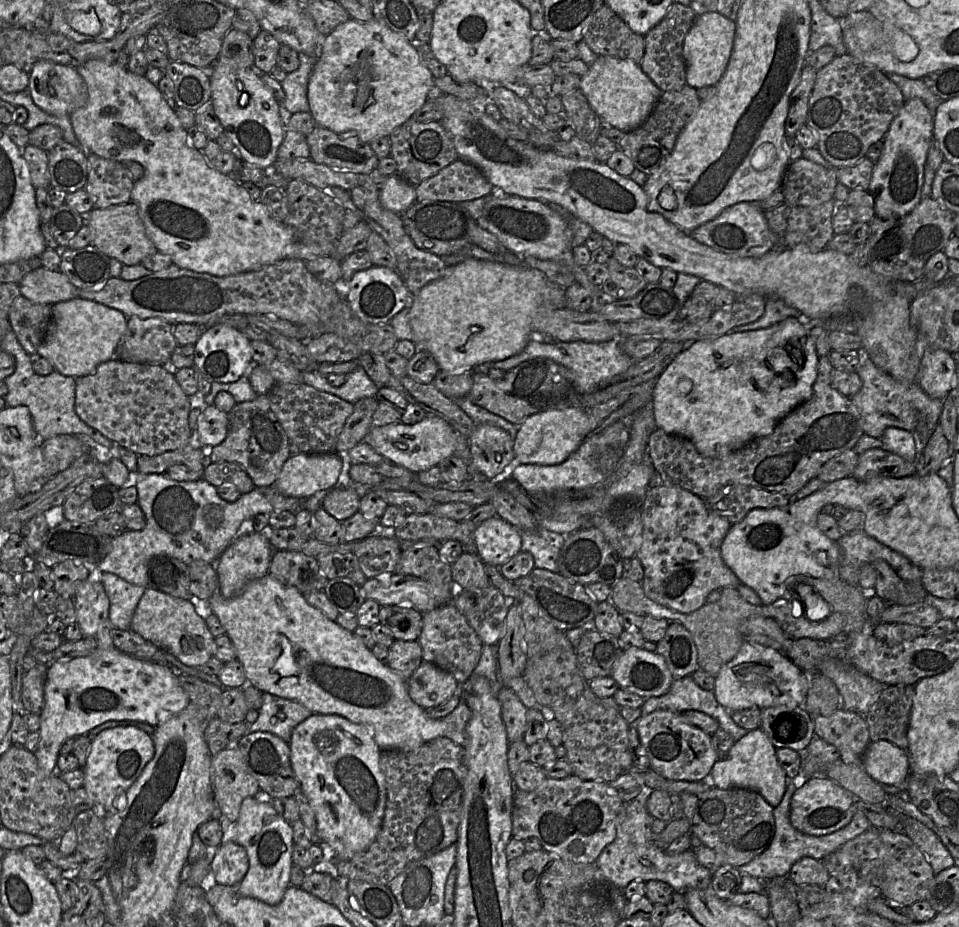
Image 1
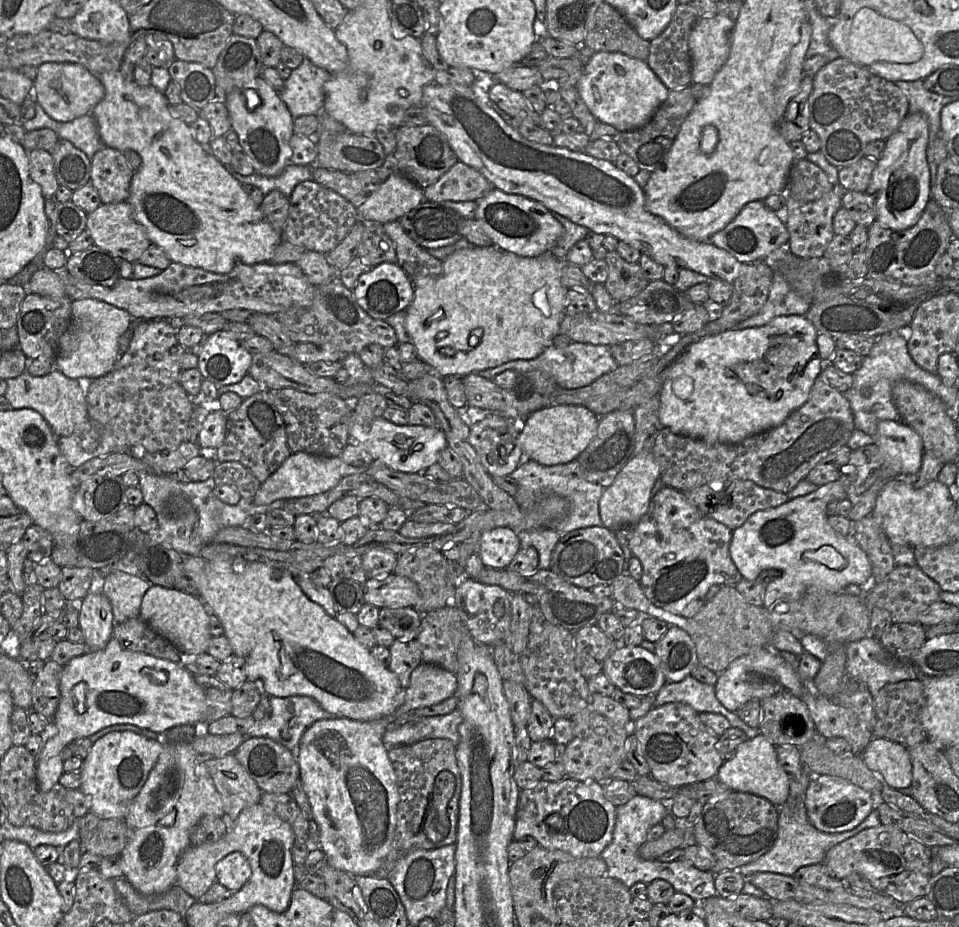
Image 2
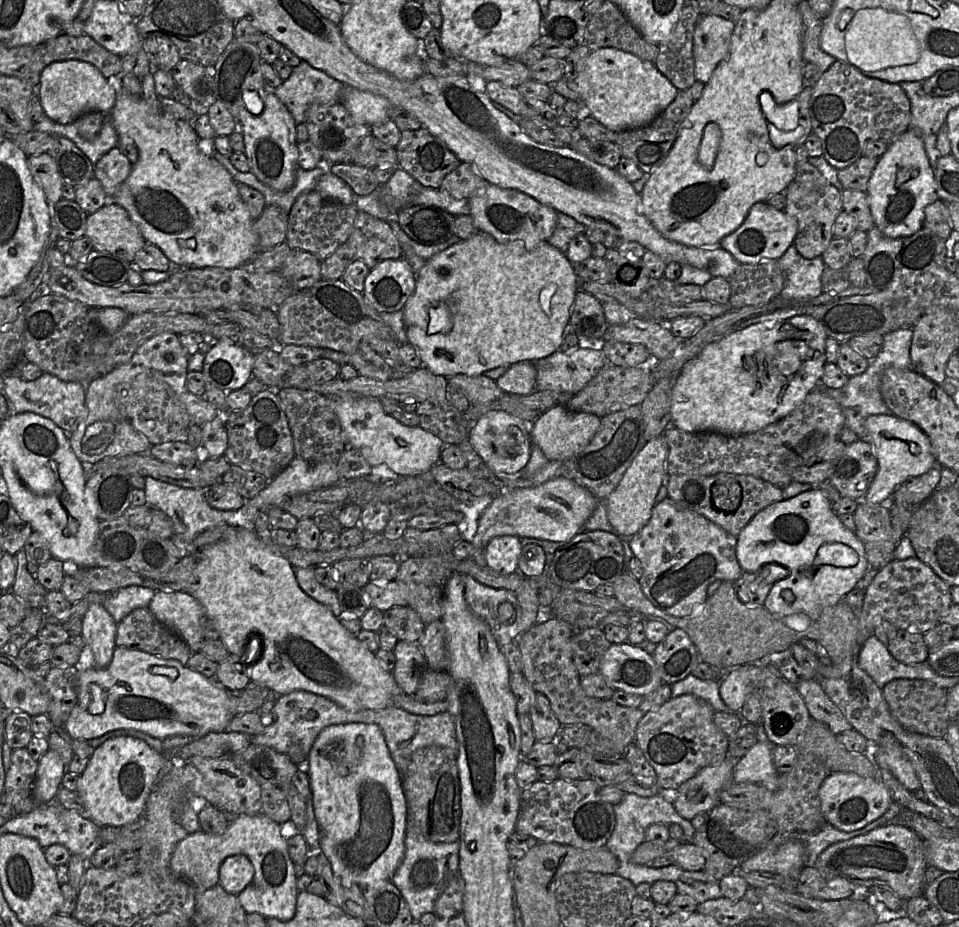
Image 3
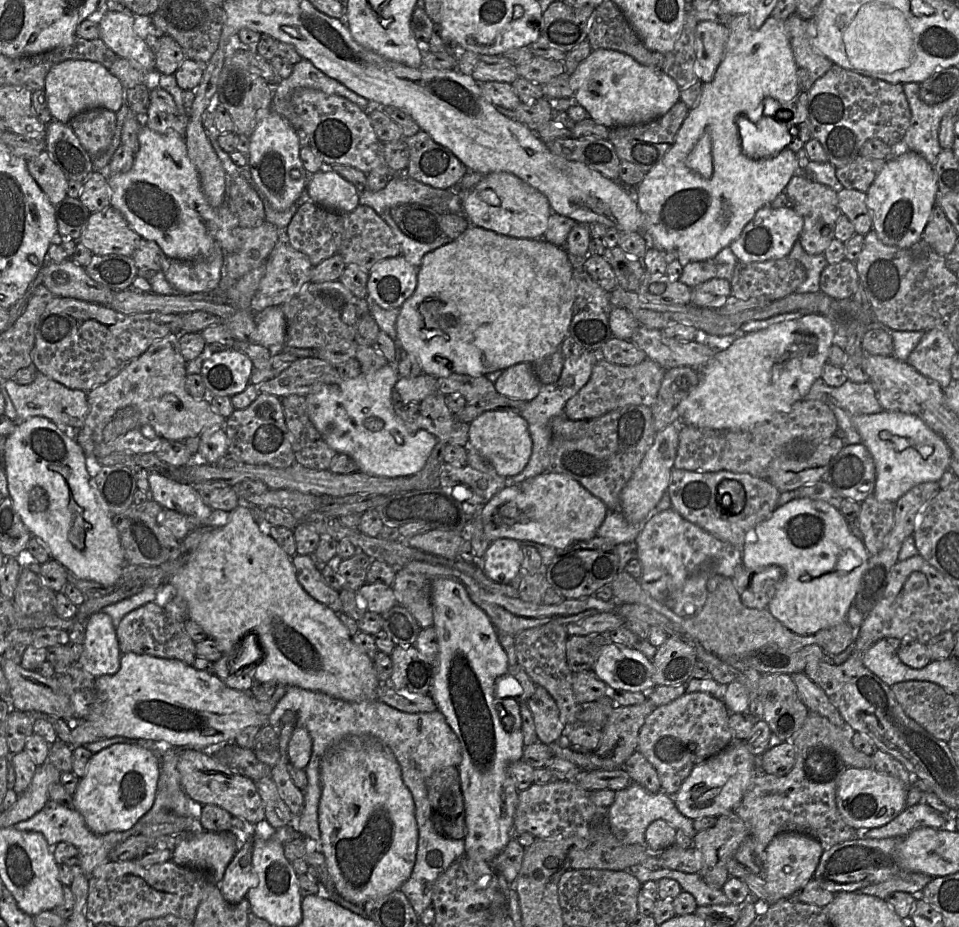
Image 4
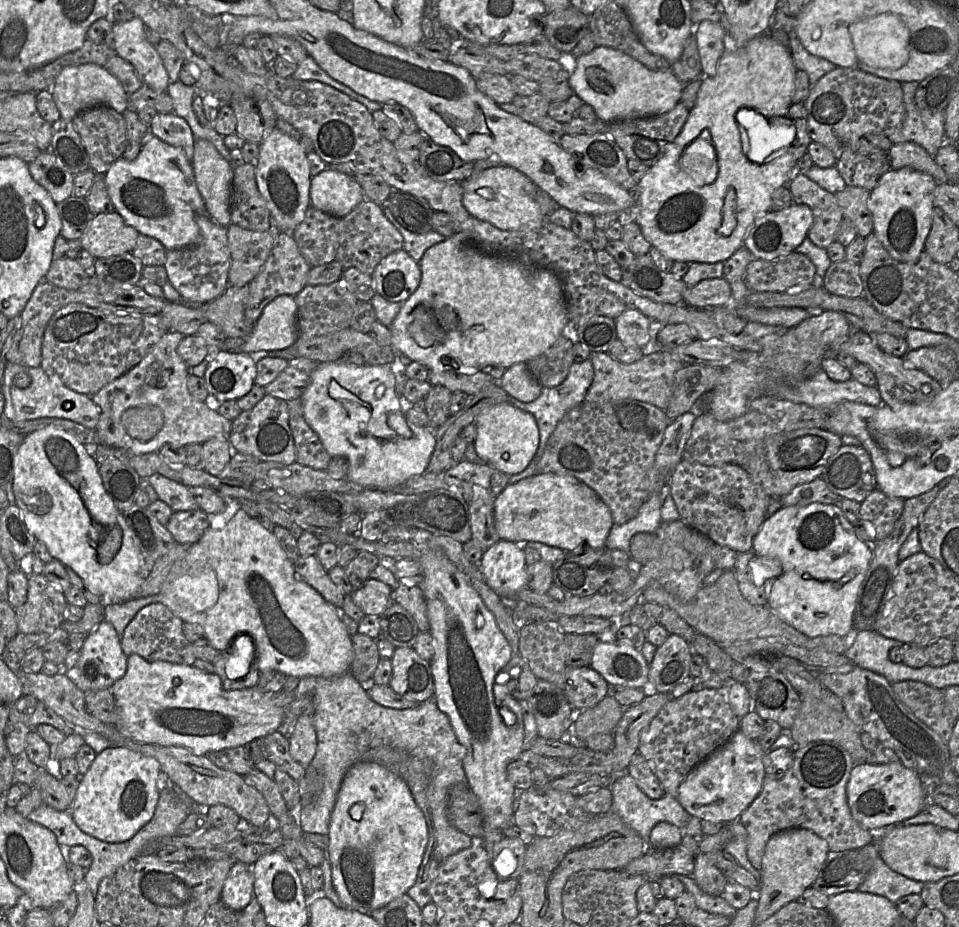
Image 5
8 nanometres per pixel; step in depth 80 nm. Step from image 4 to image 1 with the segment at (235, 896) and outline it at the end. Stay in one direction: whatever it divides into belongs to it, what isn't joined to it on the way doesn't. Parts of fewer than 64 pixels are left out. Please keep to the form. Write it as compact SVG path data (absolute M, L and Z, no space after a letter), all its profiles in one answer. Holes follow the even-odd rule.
M226 841L211 850L210 869L216 885L238 886L249 869L245 848L235 841Z

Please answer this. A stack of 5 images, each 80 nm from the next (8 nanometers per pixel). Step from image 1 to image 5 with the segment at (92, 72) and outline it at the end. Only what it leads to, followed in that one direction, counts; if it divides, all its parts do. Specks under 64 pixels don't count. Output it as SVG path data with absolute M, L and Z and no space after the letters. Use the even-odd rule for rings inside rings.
M149 131L142 139L138 156L131 161L123 157L117 159L104 174L104 181L115 210L140 234L157 239L167 250L183 248L197 242L197 217L209 214L197 187L192 163L181 148L164 142Z

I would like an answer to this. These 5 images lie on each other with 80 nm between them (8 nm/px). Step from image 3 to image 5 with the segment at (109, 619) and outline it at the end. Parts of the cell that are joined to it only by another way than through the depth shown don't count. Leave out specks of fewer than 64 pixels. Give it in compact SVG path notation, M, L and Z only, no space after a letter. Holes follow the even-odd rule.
M103 620L88 634L81 650L79 660L72 671L67 671L74 684L83 692L110 689L122 678L127 670L127 656L123 652L120 637L113 625Z

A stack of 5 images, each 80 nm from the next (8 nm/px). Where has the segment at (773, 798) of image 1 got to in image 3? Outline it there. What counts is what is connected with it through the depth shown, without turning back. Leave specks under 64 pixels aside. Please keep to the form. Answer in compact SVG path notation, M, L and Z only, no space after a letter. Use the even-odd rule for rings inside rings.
M757 741L736 760L733 768L733 782L758 783L769 790L776 790L780 774L772 761L772 747L769 741Z

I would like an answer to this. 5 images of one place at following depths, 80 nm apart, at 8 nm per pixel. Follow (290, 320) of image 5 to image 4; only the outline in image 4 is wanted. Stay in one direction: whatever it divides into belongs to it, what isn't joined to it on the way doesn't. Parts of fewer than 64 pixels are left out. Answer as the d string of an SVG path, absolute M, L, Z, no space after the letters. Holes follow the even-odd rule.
M272 306L255 314L255 344L270 350L284 346L287 323L281 306Z

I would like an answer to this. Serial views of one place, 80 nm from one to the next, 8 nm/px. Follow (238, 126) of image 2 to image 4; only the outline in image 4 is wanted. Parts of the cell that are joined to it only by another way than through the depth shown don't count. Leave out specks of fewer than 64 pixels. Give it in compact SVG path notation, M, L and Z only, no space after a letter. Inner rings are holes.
M275 111L263 118L249 137L248 168L253 181L263 192L273 209L289 209L307 191L310 174L300 158L301 145L296 130Z

